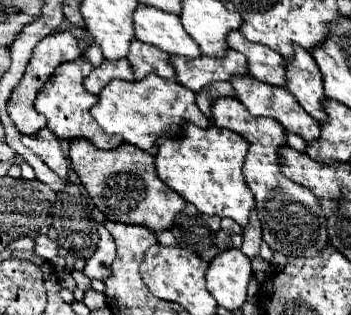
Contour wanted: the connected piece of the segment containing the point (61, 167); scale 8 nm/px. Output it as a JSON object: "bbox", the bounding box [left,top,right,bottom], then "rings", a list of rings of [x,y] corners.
{"bbox":[22,129,68,177],"rings":[[[42,129],[36,135],[24,135],[22,143],[28,149],[32,149],[56,175],[66,177],[68,161],[66,161],[66,155],[64,155],[62,147],[60,147],[58,137],[50,129]]]}

